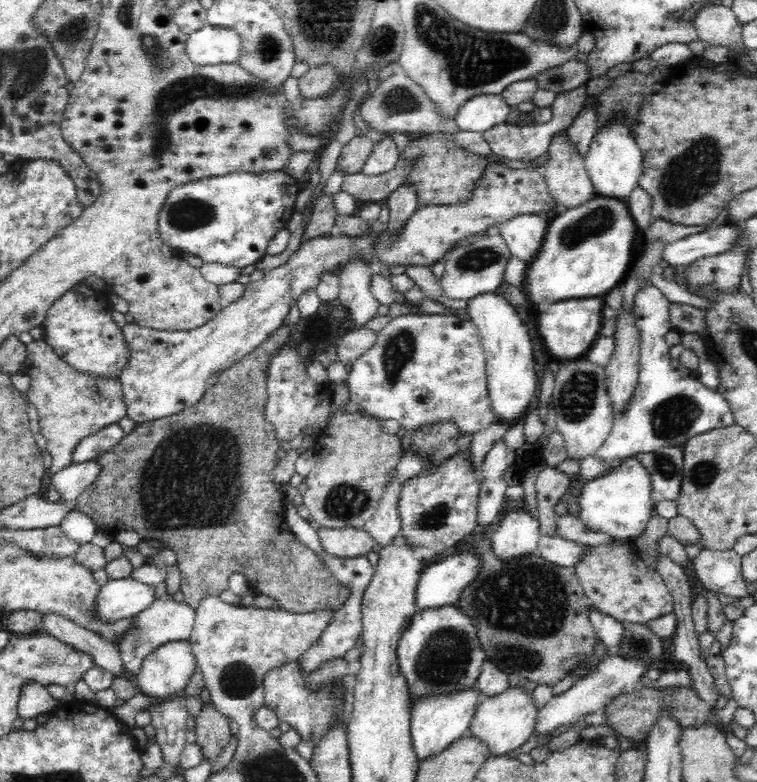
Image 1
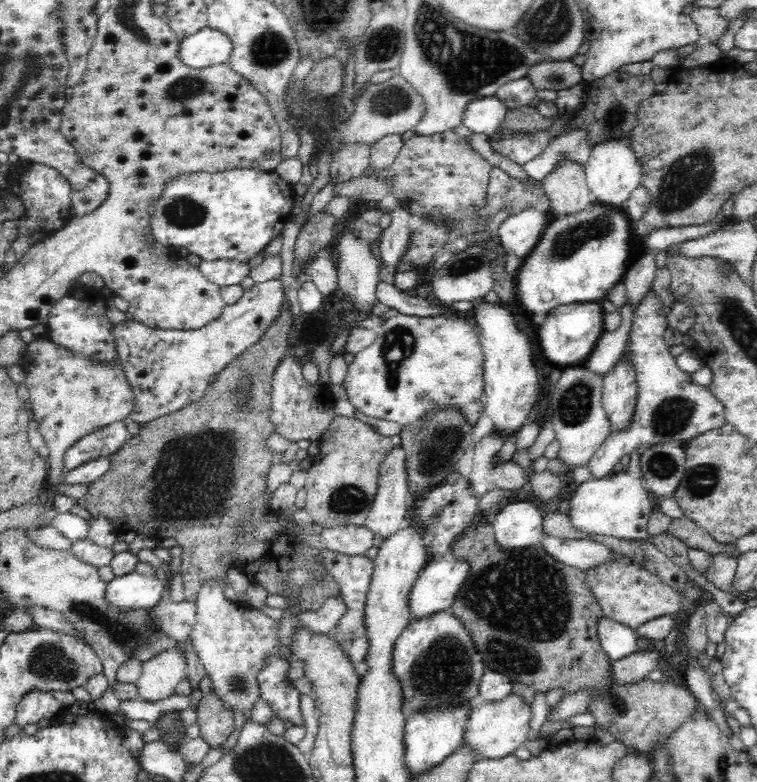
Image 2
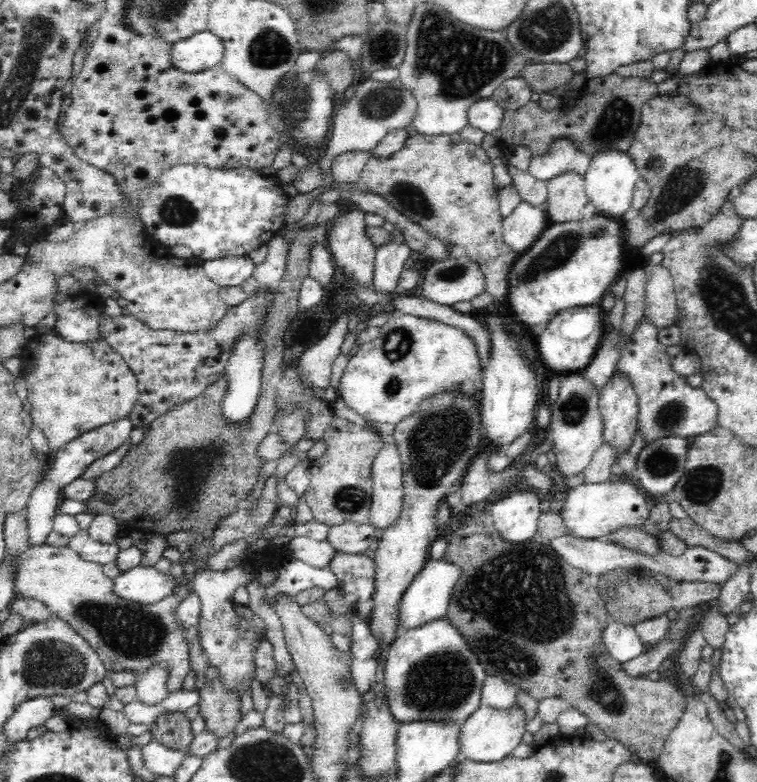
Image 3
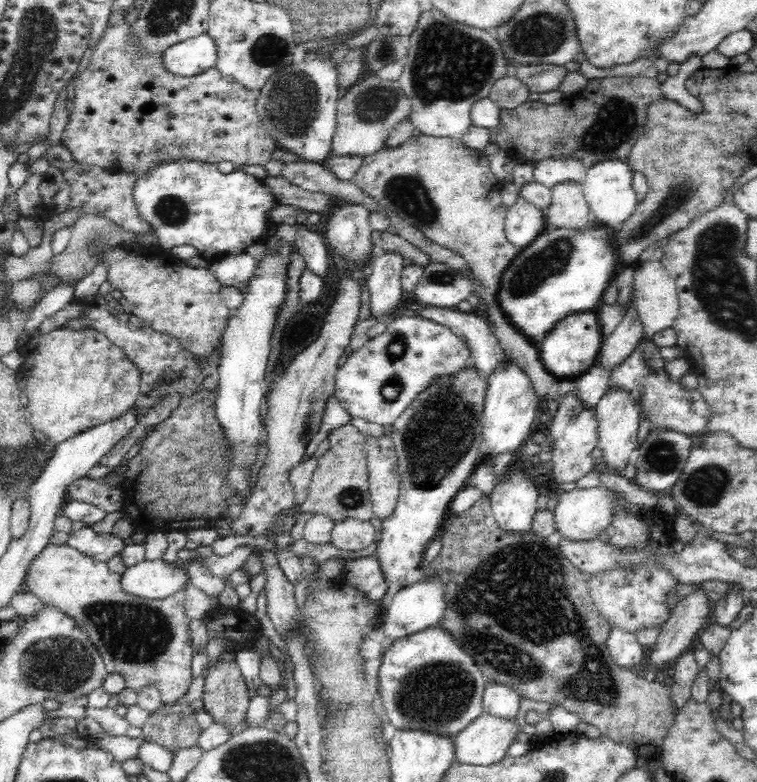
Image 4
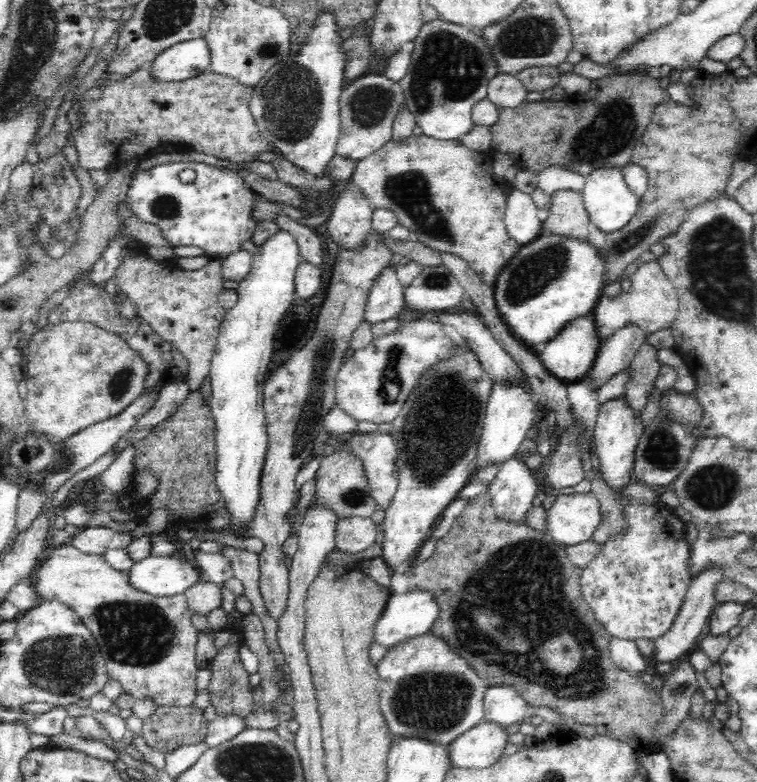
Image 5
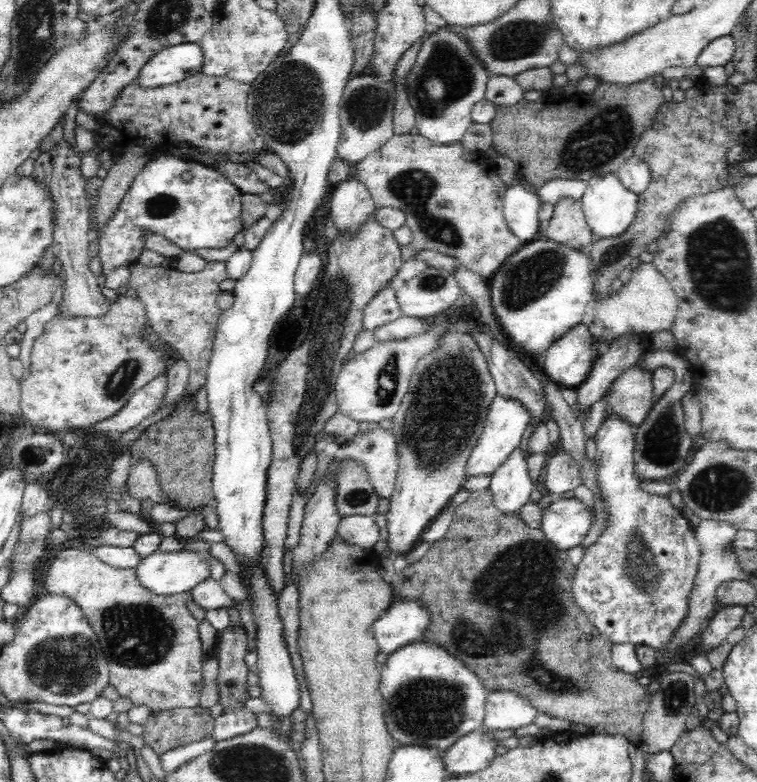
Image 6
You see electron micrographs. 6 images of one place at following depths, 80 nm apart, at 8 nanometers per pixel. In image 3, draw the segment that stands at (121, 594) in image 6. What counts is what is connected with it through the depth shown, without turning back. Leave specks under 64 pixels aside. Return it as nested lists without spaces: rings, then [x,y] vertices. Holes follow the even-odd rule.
[[[26,511],[18,513],[8,513],[4,522],[4,562],[15,562],[14,596],[24,599],[32,599],[48,607],[50,612],[58,615],[60,619],[68,622],[76,633],[96,651],[100,660],[104,663],[108,672],[118,672],[120,670],[133,670],[136,674],[143,674],[150,666],[160,664],[167,668],[168,692],[181,690],[182,680],[190,671],[188,665],[188,645],[184,634],[186,630],[176,626],[174,610],[179,606],[179,602],[187,597],[184,586],[177,596],[168,595],[158,602],[142,605],[126,601],[118,597],[112,591],[112,579],[103,574],[103,566],[94,562],[87,562],[79,558],[79,554],[68,546],[48,546],[48,544],[33,544],[29,539]]]

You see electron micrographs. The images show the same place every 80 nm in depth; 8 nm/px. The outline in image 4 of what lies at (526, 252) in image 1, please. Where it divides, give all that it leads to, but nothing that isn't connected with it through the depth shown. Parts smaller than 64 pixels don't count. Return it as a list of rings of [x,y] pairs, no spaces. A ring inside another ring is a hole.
[[[519,197],[505,214],[505,235],[510,244],[525,249],[545,231],[545,214]]]

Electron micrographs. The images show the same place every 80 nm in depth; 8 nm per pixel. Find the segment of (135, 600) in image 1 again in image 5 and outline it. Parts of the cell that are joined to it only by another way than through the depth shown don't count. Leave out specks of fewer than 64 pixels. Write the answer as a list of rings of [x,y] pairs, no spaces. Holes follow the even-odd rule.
[[[180,552],[176,554],[175,558],[171,556],[148,556],[136,562],[130,568],[128,583],[139,591],[144,591],[155,597],[174,596],[175,594],[182,594],[188,590],[190,586],[198,582],[199,573],[195,566],[188,564],[186,559]]]

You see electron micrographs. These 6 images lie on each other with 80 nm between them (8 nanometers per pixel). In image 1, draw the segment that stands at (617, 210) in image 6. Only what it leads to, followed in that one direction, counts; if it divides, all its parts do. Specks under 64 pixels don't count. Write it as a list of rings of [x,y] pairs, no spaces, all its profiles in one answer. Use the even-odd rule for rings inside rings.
[[[616,106],[612,120],[606,122],[602,128],[597,128],[588,154],[584,157],[585,169],[588,171],[595,194],[626,200],[638,184],[639,176],[642,174],[643,156],[633,137],[635,124],[636,122],[627,122],[627,118],[623,116],[623,106]]]

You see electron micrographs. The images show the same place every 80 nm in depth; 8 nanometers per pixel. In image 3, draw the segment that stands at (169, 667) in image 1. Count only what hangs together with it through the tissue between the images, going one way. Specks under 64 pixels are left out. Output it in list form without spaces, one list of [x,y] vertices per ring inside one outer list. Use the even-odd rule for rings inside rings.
[[[160,664],[150,666],[143,674],[138,674],[135,682],[137,698],[147,705],[155,705],[169,694],[167,686],[168,672]]]

